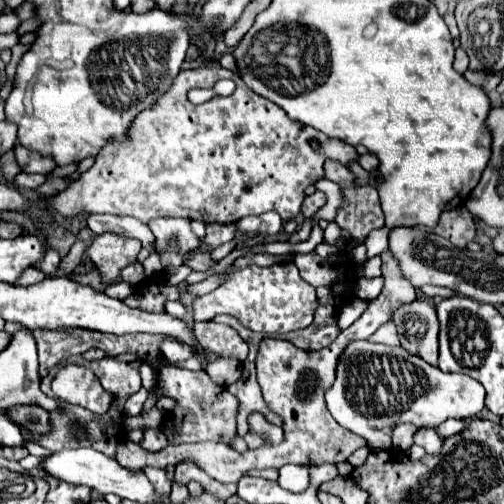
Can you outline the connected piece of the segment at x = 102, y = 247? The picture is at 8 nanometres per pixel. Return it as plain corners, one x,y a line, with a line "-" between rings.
112,233
98,235
92,245
86,249
94,265
98,267
104,283
120,279
120,271
136,261
136,255
140,253
142,245
136,239
120,237

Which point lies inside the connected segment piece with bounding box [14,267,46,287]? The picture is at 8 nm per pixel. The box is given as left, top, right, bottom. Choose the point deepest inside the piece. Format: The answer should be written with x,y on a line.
31,275

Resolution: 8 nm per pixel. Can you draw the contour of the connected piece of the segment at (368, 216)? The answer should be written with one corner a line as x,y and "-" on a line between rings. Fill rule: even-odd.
344,187
342,197
344,201
336,213
336,221
342,221
342,229
356,241
364,241
372,229
384,227
384,213
374,187

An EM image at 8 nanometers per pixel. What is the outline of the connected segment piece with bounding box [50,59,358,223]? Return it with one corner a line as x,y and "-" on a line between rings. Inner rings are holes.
210,59
208,67
180,71
176,81
170,85
164,97
158,97
144,113
136,115
132,129
128,129
128,141
112,141
96,155
96,163
80,175
66,191
52,199
52,207
72,217
76,213
112,213
112,215
130,215
148,223
156,217
188,217
204,223
236,223
248,215
260,215
266,211
276,211
284,221
294,219
300,213
304,201
304,189
314,185
324,177
324,161
336,159
342,165
358,159
358,153
352,145
326,137
324,133
292,121
284,109
276,103
252,93
238,73
232,73
220,67
-
220,79
232,79
236,91
228,97
212,97
202,105
192,105
188,101
188,91
194,87
210,89
-
318,141
318,149
310,143

